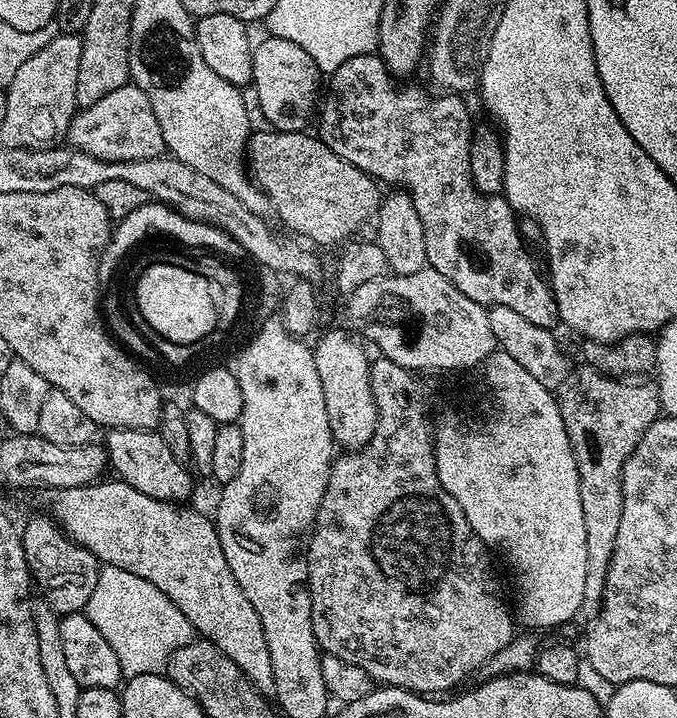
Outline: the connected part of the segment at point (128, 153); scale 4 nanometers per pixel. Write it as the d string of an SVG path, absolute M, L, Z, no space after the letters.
M131 82L118 86L118 90L110 90L106 98L98 98L98 102L80 108L71 120L66 140L71 147L106 162L134 162L163 156L166 152L162 126L158 126L150 98Z

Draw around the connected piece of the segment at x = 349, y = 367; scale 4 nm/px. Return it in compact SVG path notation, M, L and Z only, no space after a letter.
M332 328L321 334L320 341L314 344L314 362L318 366L318 379L322 381L322 394L326 397L326 418L330 418L332 439L339 447L341 444L341 449L355 450L370 442L378 414L370 390L370 355L363 348L365 345L344 328Z

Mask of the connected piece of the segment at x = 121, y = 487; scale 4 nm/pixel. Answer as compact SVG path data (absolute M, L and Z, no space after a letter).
M111 479L81 488L53 491L50 509L52 519L73 542L98 557L101 565L138 574L138 578L146 578L150 586L158 586L158 590L162 590L162 594L166 594L166 598L170 598L170 602L174 602L174 606L178 606L178 610L186 614L192 624L193 633L218 646L218 650L222 650L222 654L226 654L226 658L230 658L234 666L243 670L246 678L250 678L259 692L275 693L274 670L270 667L266 634L262 634L262 618L258 618L258 610L250 606L250 598L242 594L242 586L238 586L238 578L234 578L230 562L226 562L226 554L222 554L222 542L216 533L215 523L192 508L184 508L188 506L177 506L167 500L150 498L150 494L134 490L134 486L124 480Z

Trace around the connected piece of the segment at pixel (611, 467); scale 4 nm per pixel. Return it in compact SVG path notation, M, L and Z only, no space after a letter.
M573 367L566 382L558 389L558 403L570 446L574 450L574 462L578 466L578 486L582 494L582 514L586 514L586 594L578 610L576 620L595 621L600 614L606 574L610 570L610 558L614 558L614 542L618 542L618 525L622 522L622 470L626 458L642 442L646 430L655 420L661 419L660 390L655 383L629 382L624 378L607 376L597 368Z

